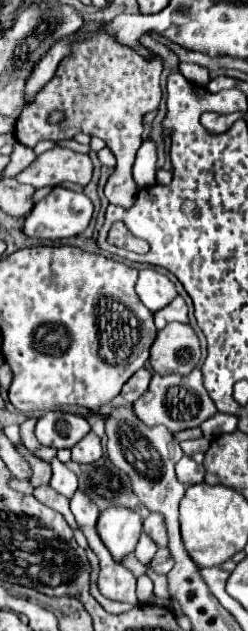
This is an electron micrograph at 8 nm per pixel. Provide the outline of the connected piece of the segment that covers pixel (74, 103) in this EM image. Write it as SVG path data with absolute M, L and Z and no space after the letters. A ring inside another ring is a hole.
M90 20L80 28L80 34L90 34L90 38L74 44L72 54L58 64L54 78L38 92L36 100L22 110L16 122L16 138L28 148L42 140L66 140L76 132L102 138L118 160L116 172L104 188L106 198L114 205L130 208L139 191L130 170L136 150L142 144L142 116L158 108L158 74L164 62L158 54L154 54L154 60L146 60L136 54L134 48L120 46L116 38L104 34L104 26L108 26L108 22ZM52 112L62 112L64 120L50 124Z

